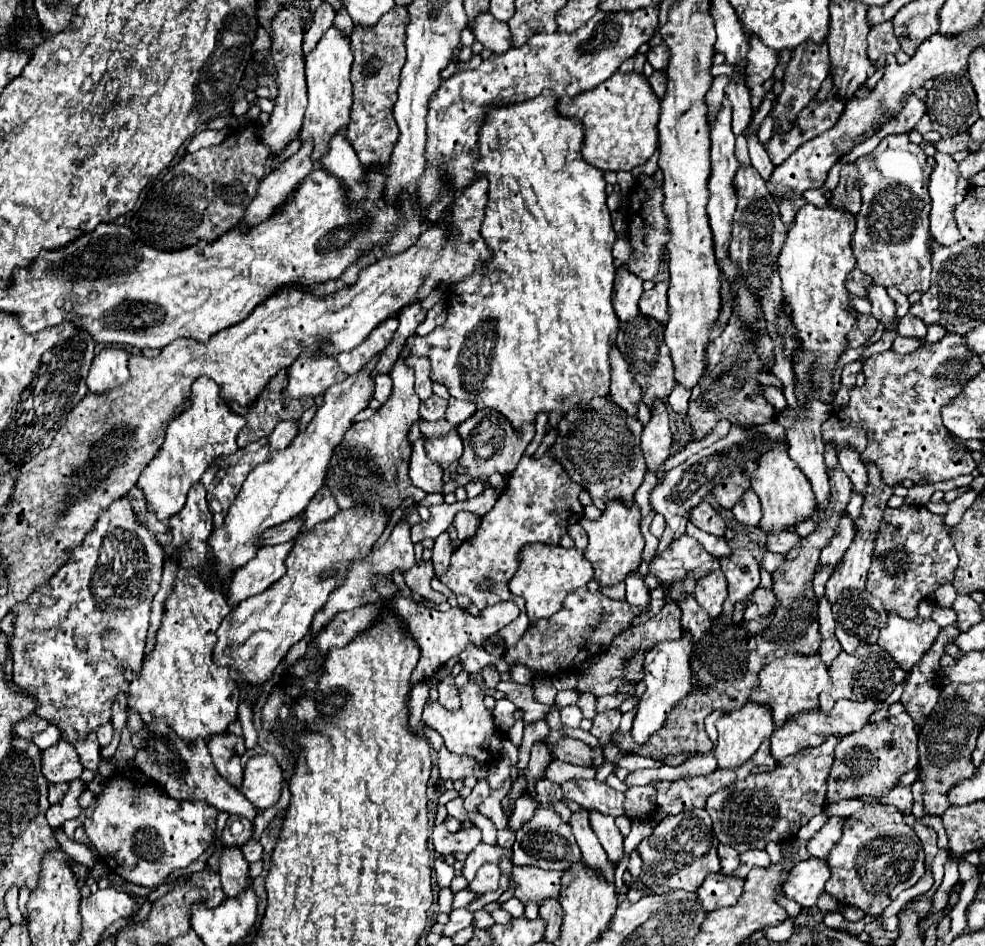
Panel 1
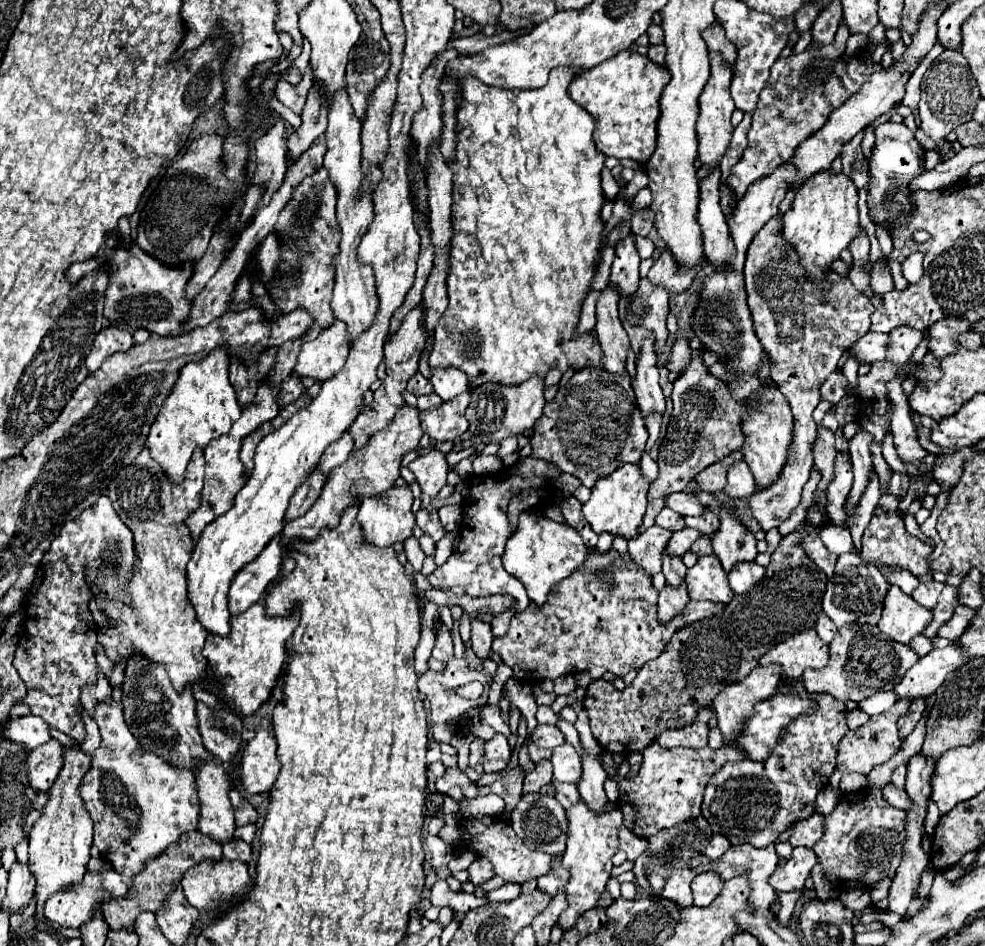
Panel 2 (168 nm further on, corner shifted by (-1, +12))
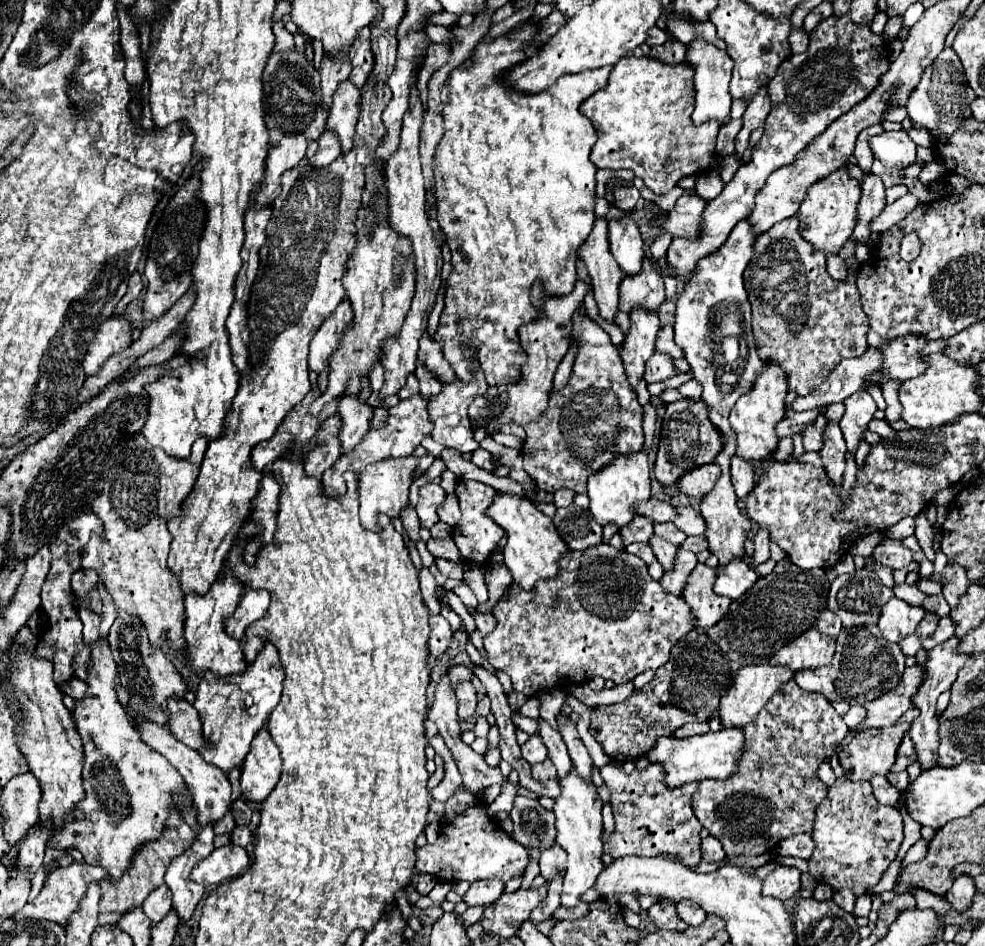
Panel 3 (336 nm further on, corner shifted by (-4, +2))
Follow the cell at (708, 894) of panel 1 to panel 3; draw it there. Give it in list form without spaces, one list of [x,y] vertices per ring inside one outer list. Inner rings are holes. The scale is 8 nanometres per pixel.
[[[678,901],[676,903],[676,913],[688,925],[700,925],[706,919],[706,911],[700,909],[698,905],[694,905],[692,901]]]

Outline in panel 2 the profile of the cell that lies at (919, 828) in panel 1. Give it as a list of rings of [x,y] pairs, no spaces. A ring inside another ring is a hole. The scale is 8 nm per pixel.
[[[891,783],[887,787],[883,787],[883,799],[887,799],[893,807],[899,807],[903,811],[907,811],[907,807],[911,807],[911,801],[907,799],[905,791],[901,789],[895,789]]]

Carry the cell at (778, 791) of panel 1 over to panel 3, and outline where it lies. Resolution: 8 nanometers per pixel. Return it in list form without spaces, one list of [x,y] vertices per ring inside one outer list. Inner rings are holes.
[[[790,679],[786,685],[782,685],[782,687],[774,693],[774,697],[770,697],[770,701],[762,707],[762,711],[758,713],[758,717],[756,717],[752,723],[744,725],[744,729],[746,729],[746,749],[742,749],[742,761],[738,761],[738,773],[734,773],[732,777],[728,777],[728,779],[724,779],[724,781],[714,781],[714,779],[700,781],[700,783],[698,783],[698,789],[696,789],[694,797],[692,797],[692,807],[694,807],[696,819],[710,831],[710,835],[714,835],[714,837],[722,843],[726,855],[762,855],[762,853],[774,849],[782,839],[786,839],[786,837],[790,837],[790,835],[796,835],[796,833],[810,833],[810,831],[812,831],[812,825],[814,825],[814,817],[816,817],[816,807],[818,807],[820,801],[826,797],[826,785],[818,779],[816,769],[818,769],[818,765],[826,759],[826,755],[832,755],[832,753],[834,753],[836,741],[842,741],[842,739],[846,737],[846,733],[848,733],[846,723],[844,723],[842,717],[834,711],[834,707],[830,705],[830,701],[828,701],[826,697],[818,695],[818,693],[808,693],[808,691],[800,689],[794,679]]]

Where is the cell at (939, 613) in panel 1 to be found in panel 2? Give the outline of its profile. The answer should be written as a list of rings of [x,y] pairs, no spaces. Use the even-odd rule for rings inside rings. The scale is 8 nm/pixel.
[[[931,581],[931,583],[921,583],[915,591],[913,591],[913,599],[917,601],[917,603],[921,603],[923,607],[927,607],[927,609],[933,609],[935,607],[935,603],[937,603],[937,599],[939,599],[939,595],[941,595],[941,591],[943,591],[943,583],[937,583],[937,581]]]

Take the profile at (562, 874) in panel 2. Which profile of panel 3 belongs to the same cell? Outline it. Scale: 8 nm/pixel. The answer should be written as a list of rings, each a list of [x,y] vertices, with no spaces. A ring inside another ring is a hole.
[[[558,843],[540,853],[540,871],[546,877],[546,881],[552,881],[558,871],[564,873],[564,865],[566,865],[566,851]]]

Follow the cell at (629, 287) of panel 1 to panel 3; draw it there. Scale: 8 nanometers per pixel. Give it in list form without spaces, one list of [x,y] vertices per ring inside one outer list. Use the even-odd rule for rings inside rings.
[[[630,215],[608,221],[608,239],[612,255],[616,257],[624,275],[636,275],[642,267],[642,237],[636,221]]]

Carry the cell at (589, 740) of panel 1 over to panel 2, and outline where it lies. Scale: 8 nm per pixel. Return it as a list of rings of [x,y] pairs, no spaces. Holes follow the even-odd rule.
[[[541,705],[537,709],[535,717],[537,717],[539,723],[549,723],[549,725],[557,725],[557,721],[559,721],[559,715],[551,707],[545,707],[545,705]]]

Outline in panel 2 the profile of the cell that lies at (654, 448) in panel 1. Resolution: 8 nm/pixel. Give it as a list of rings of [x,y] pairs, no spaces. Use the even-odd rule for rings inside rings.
[[[647,337],[643,341],[641,357],[637,359],[637,377],[631,385],[643,417],[649,417],[651,413],[659,413],[663,417],[665,397],[659,385],[659,369],[657,369],[657,355],[653,351],[653,337]]]

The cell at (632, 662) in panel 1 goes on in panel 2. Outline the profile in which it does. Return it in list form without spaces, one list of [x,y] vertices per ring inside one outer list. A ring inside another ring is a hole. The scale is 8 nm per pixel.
[[[593,549],[593,551],[591,551],[591,555],[589,555],[589,559],[583,563],[583,567],[579,567],[579,569],[577,569],[571,577],[567,577],[567,579],[559,581],[559,583],[553,587],[553,591],[551,591],[551,595],[549,595],[549,601],[547,601],[543,607],[537,607],[535,603],[531,603],[531,605],[529,605],[529,607],[527,607],[521,615],[515,615],[515,617],[511,619],[509,631],[507,631],[503,637],[497,637],[497,639],[493,641],[493,651],[495,651],[495,653],[499,653],[499,655],[501,655],[501,659],[503,659],[503,663],[507,663],[507,665],[513,669],[513,677],[515,677],[515,679],[519,679],[519,681],[525,681],[525,683],[529,683],[529,681],[543,681],[543,679],[551,679],[551,681],[553,681],[553,679],[557,679],[557,677],[561,677],[561,675],[567,675],[567,673],[581,673],[581,671],[587,671],[587,669],[591,669],[593,665],[597,665],[597,667],[605,667],[607,671],[615,673],[617,677],[625,677],[629,671],[633,671],[633,669],[641,669],[647,661],[651,661],[651,659],[659,657],[659,655],[661,655],[661,651],[663,651],[663,647],[669,643],[671,635],[673,635],[677,629],[681,629],[681,627],[685,627],[685,625],[689,625],[689,623],[693,623],[693,621],[709,619],[711,615],[717,615],[719,611],[723,611],[723,607],[725,607],[725,605],[719,605],[719,603],[689,601],[689,603],[687,603],[687,607],[683,609],[683,615],[675,617],[669,625],[661,625],[661,623],[657,621],[657,589],[653,587],[651,577],[649,577],[649,575],[645,575],[645,573],[643,573],[643,569],[641,569],[641,567],[637,567],[637,565],[629,559],[629,553],[619,555],[615,549],[609,549],[607,553],[599,555],[599,553],[595,553],[595,549]]]

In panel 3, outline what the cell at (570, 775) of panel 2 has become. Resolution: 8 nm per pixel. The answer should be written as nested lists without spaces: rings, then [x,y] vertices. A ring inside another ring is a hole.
[[[538,719],[538,735],[542,737],[542,743],[548,749],[548,757],[558,769],[558,777],[564,777],[572,769],[572,761],[560,733],[554,727],[550,727],[544,719]]]

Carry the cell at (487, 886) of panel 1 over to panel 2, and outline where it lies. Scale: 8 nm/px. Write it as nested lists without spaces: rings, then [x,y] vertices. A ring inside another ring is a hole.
[[[477,857],[477,859],[471,863],[471,867],[469,867],[469,881],[471,881],[473,885],[485,883],[485,881],[489,881],[493,875],[495,875],[495,871],[493,871],[493,867],[491,867],[491,863],[489,863],[487,859],[479,859],[479,857]]]

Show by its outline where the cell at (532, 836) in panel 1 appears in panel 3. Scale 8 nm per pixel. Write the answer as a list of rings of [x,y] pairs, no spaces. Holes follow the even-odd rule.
[[[518,795],[514,799],[510,819],[514,821],[516,841],[522,843],[524,847],[544,851],[556,841],[556,817],[552,811],[544,809],[536,799]]]

